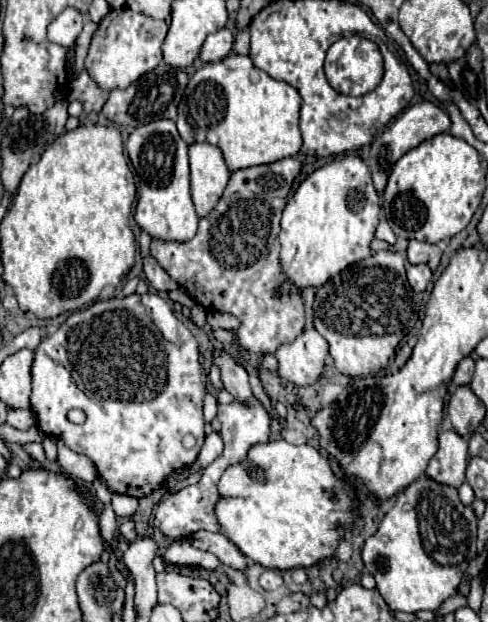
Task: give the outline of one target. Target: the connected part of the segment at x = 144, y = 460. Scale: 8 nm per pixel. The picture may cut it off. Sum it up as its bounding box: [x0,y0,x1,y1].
[29,293,209,499]

